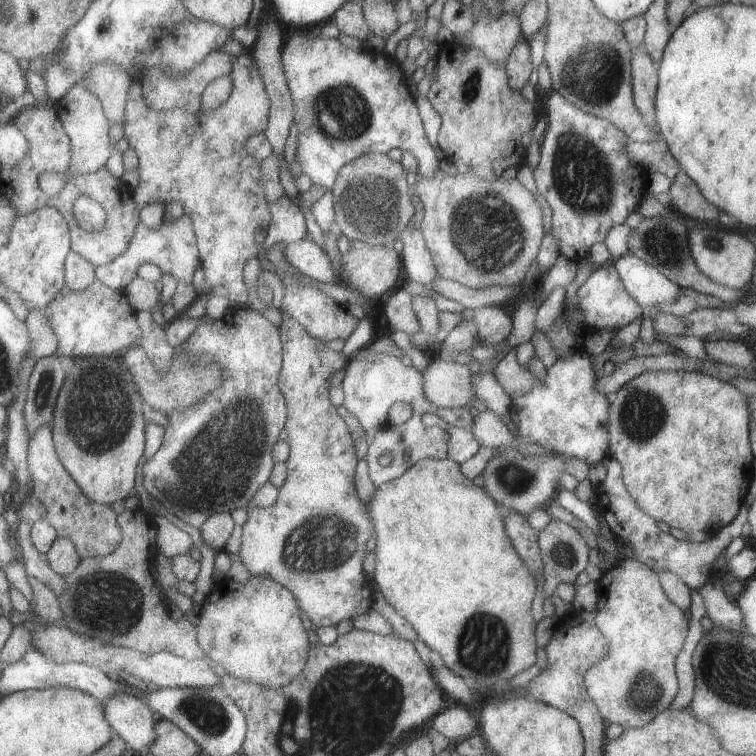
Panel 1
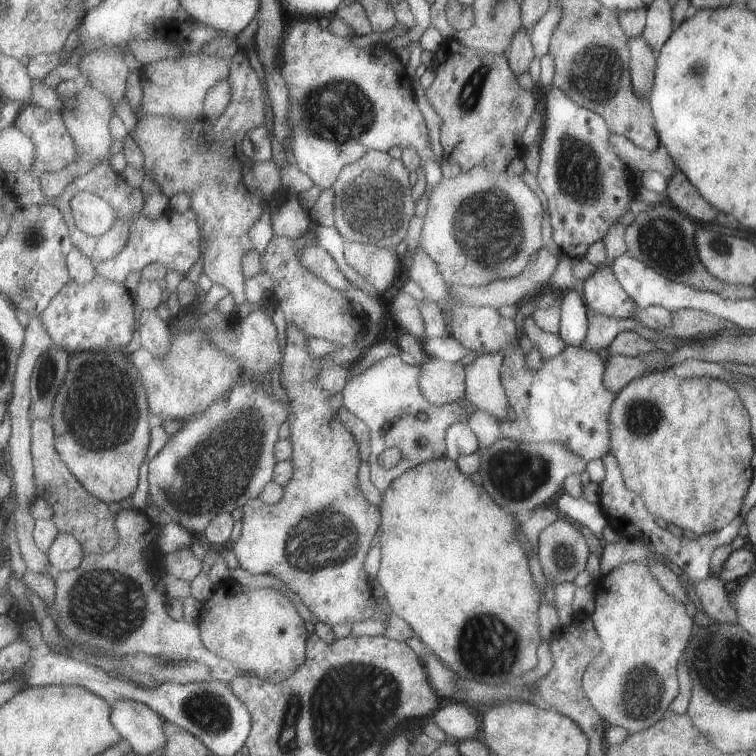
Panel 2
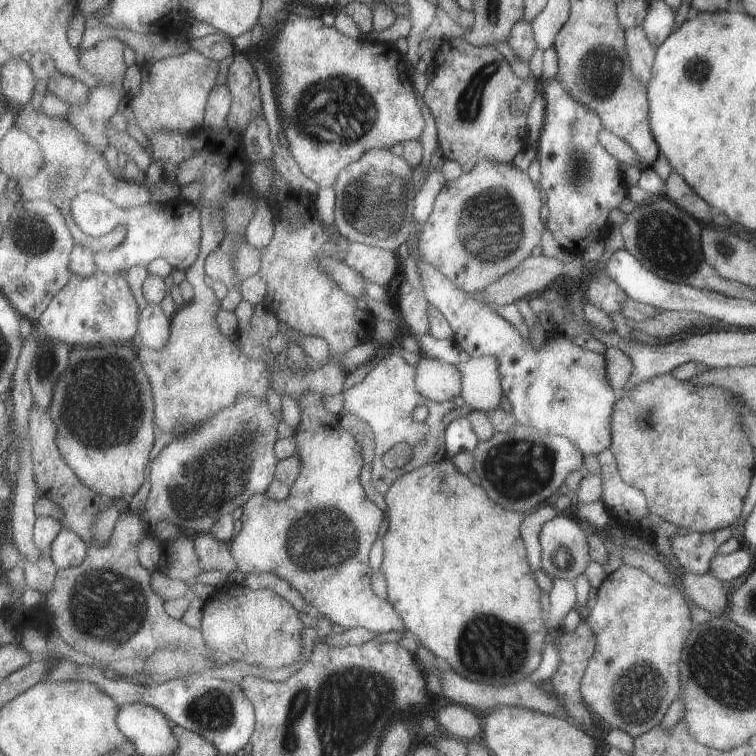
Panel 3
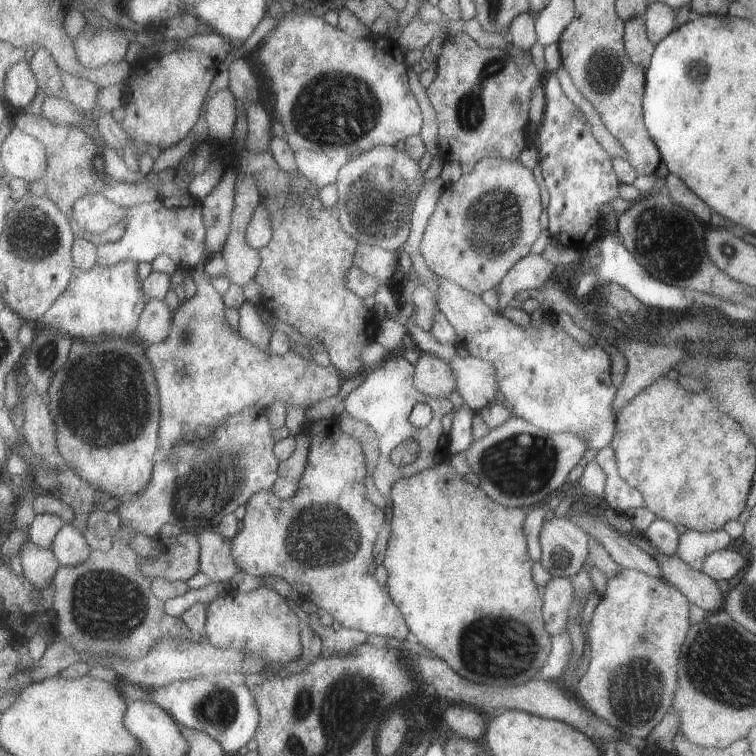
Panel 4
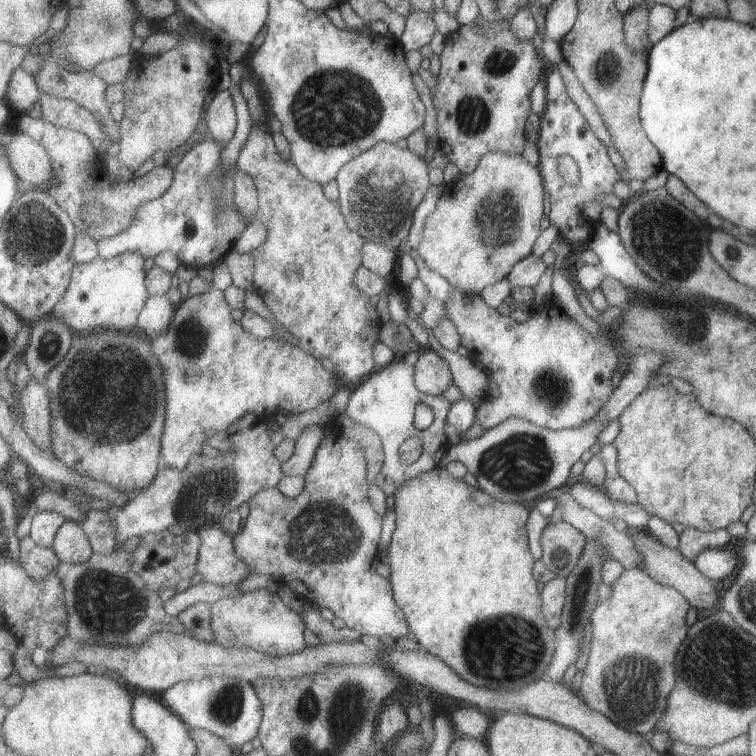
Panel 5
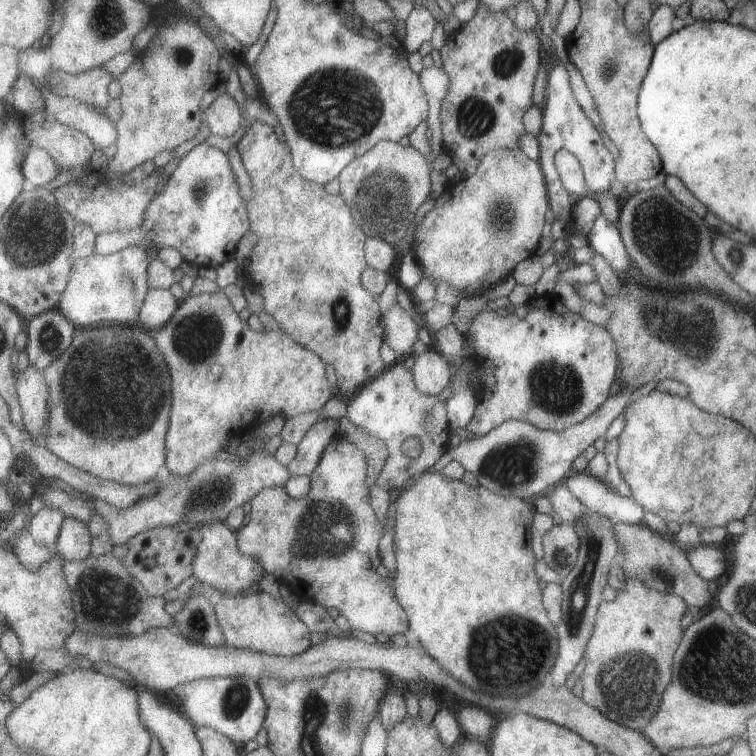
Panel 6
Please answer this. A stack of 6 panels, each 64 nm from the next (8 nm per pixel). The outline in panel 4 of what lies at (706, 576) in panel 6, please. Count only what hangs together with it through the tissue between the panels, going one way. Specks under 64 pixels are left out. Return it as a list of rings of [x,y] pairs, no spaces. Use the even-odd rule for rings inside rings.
[[[725,548],[725,550],[717,550],[713,554],[709,554],[703,562],[703,574],[711,576],[713,580],[717,580],[719,584],[725,584],[727,580],[731,580],[739,570],[745,570],[747,562],[741,554]]]

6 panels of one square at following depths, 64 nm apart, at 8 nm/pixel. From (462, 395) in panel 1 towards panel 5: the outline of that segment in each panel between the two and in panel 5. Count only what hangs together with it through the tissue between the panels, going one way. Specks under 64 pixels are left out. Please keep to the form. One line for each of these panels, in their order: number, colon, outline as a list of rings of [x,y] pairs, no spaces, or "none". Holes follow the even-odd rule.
2: [[[429,358],[423,368],[423,394],[437,406],[455,404],[465,398],[465,366],[441,358]]]
3: [[[425,356],[419,360],[417,368],[419,392],[423,392],[433,402],[437,404],[453,402],[455,396],[463,394],[463,374],[455,364]]]
4: [[[421,354],[415,374],[417,388],[433,398],[445,398],[459,390],[459,376],[449,362],[433,354]]]
5: [[[423,350],[415,370],[415,386],[423,394],[441,396],[447,388],[455,384],[453,370],[439,354],[439,350]]]

